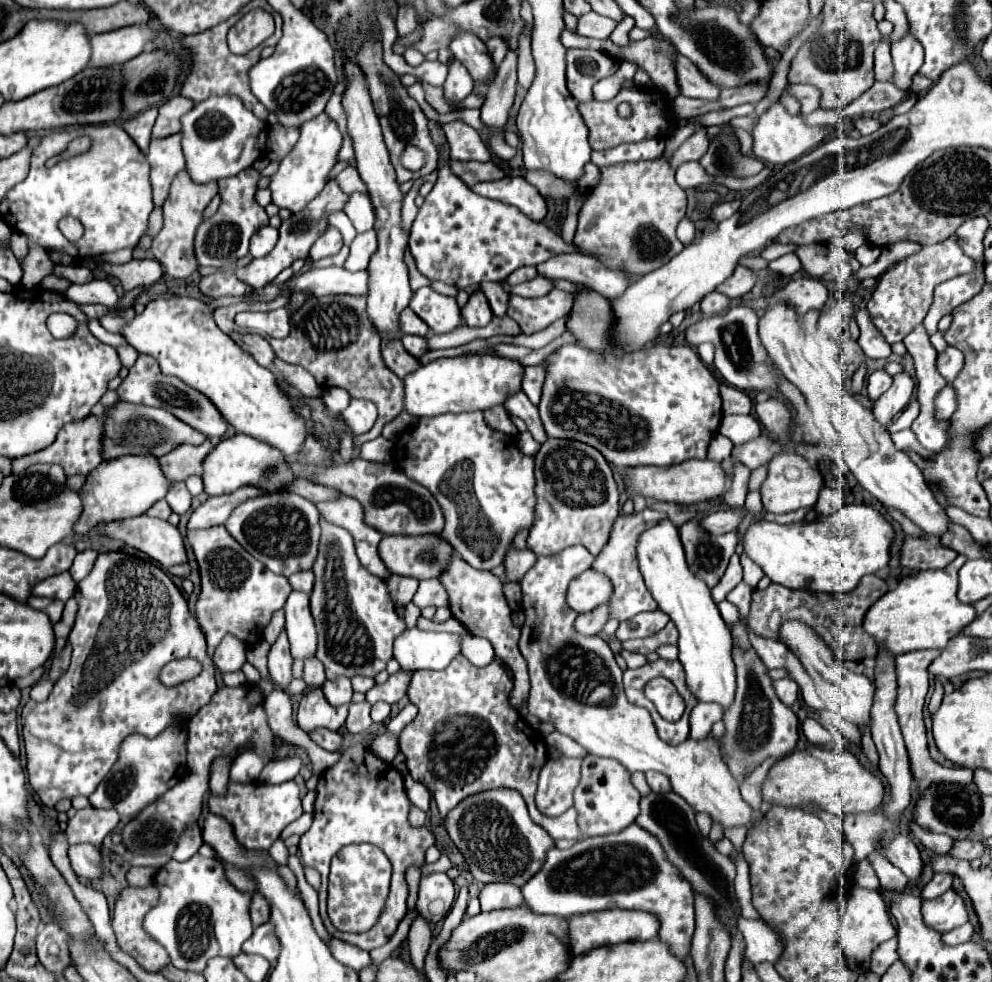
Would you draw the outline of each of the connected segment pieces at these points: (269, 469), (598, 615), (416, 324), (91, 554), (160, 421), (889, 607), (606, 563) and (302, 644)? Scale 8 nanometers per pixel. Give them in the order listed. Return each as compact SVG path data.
M235 434L233 438L221 440L207 456L203 462L203 490L207 496L221 496L221 494L231 494L239 486L251 484L267 490L269 494L279 492L285 484L293 480L293 474L283 458L283 454L269 444L263 444L251 436L245 434Z
M609 602L605 606L597 606L597 610L591 610L589 614L579 614L575 620L575 628L581 634L599 634L609 620Z
M405 308L401 312L401 330L403 334L415 334L415 336L429 334L429 326L425 326L425 322L411 308Z
M83 550L83 552L79 552L79 554L75 556L73 566L69 568L69 572L71 572L71 576L73 576L75 582L83 580L83 578L89 574L89 570L91 570L93 564L95 564L95 558L97 558L97 552L95 552L95 550Z
M119 402L107 412L105 420L105 442L103 442L103 456L105 460L113 460L125 454L153 454L163 456L177 448L179 444L201 444L207 436L199 430L191 428L189 424L175 418L171 412L163 408L149 408L141 404L127 404Z
M958 556L947 568L927 570L905 576L895 590L883 594L865 614L865 630L875 642L891 652L893 656L925 650L945 648L945 644L957 636L967 624L975 620L975 608L963 604L957 597L958 571L965 563L964 556Z
M645 508L643 512L639 512L635 516L619 516L613 526L609 542L605 544L605 548L601 550L601 554L593 562L593 568L607 574L613 582L614 593L610 601L610 618L627 620L639 612L657 610L657 602L649 594L649 590L645 588L645 582L641 578L639 566L637 566L637 550L635 550L637 548L637 534L641 534L641 530L649 530L649 526L653 526L653 522L657 522L657 518L667 518L667 514L653 512L653 510Z
M291 592L283 610L293 658L305 660L313 656L317 648L317 632L313 616L309 612L309 594Z

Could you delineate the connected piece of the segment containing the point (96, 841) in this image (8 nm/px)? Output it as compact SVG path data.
M93 806L77 810L77 814L69 820L67 840L69 844L89 842L97 848L103 846L103 838L115 830L119 824L117 810L97 810Z

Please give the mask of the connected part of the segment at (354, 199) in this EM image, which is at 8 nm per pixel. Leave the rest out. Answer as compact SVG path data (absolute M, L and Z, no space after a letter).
M351 194L351 200L345 206L345 214L351 218L357 232L365 232L373 228L375 214L371 200L365 194Z

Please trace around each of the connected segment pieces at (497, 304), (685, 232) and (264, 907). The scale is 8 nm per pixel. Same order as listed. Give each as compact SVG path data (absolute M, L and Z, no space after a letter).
M483 282L481 290L485 292L491 310L495 316L505 316L507 314L507 302L509 302L509 292L503 290L501 282Z
M683 218L677 226L676 235L683 245L691 244L695 240L695 226L693 226L693 222Z
M253 894L253 904L251 904L251 920L253 926L265 924L269 920L269 902L265 902L265 898L261 898L261 894Z

